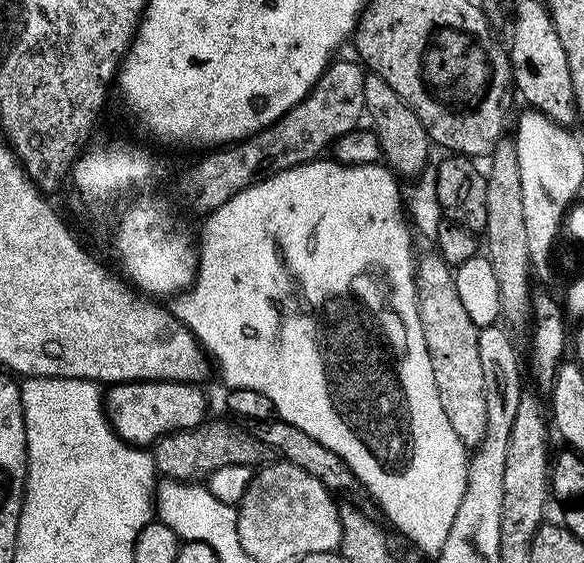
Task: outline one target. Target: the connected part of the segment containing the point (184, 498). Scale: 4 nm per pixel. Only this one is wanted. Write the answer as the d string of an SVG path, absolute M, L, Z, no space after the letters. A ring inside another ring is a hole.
M173 477L157 480L154 494L154 513L170 531L180 536L181 542L201 541L237 541L236 509L222 503L222 499L214 499L207 484L195 481L179 481Z

